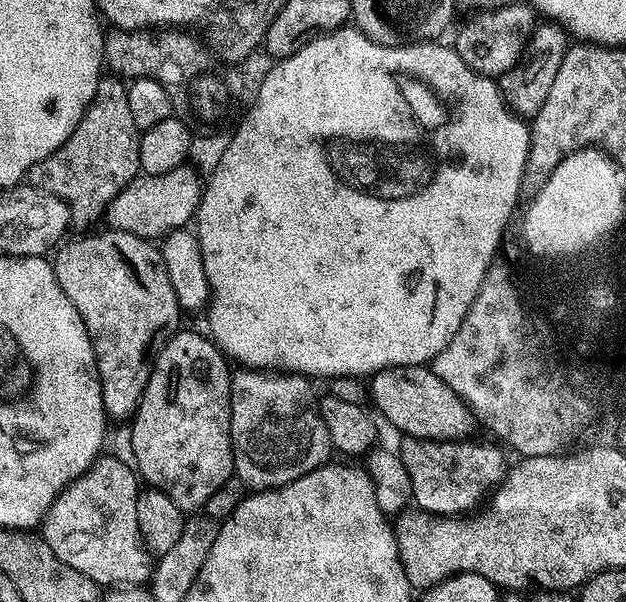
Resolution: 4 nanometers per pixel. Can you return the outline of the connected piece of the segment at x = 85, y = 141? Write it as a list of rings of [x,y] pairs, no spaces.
[[[113,73],[103,74],[98,81],[98,88],[76,129],[72,129],[72,137],[56,149],[56,153],[48,153],[44,161],[36,161],[28,172],[29,186],[40,189],[44,193],[63,199],[70,207],[70,222],[76,228],[86,227],[105,214],[106,206],[140,174],[140,129],[136,121],[132,121],[132,108],[128,106],[127,84]]]

